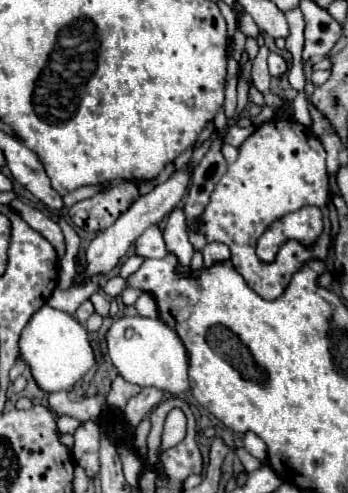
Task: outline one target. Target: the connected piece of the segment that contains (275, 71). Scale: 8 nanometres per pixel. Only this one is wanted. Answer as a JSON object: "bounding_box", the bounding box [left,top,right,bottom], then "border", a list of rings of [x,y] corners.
{"bounding_box":[268,52,288,78],"border":[[[276,52],[270,54],[270,58],[268,58],[268,66],[270,66],[270,76],[274,76],[274,78],[278,78],[278,76],[282,76],[282,74],[288,72],[288,64],[286,64],[286,60],[284,60],[280,54],[276,54]]]}

